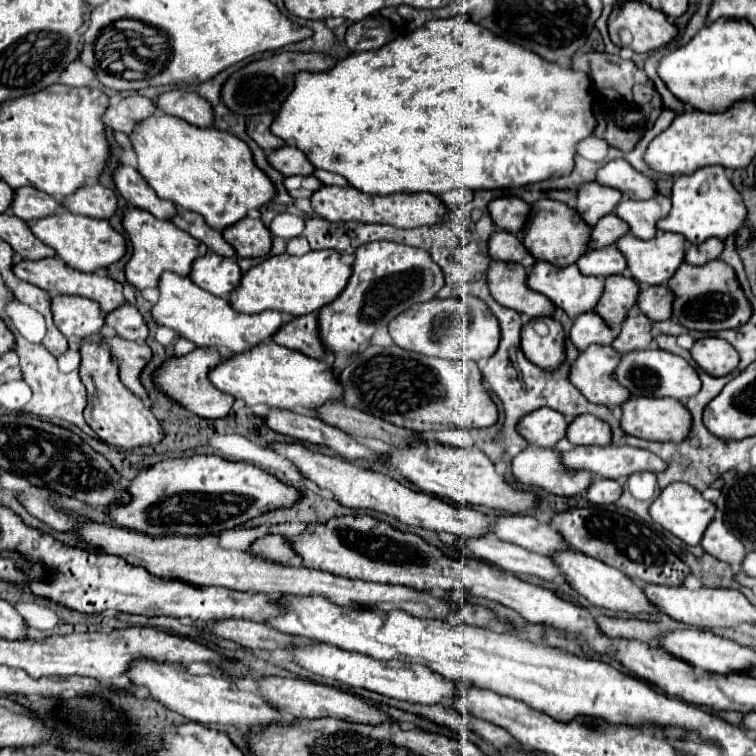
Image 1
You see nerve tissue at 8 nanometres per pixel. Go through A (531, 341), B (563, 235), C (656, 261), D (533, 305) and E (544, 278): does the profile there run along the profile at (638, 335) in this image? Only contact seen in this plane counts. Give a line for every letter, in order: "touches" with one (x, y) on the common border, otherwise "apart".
A: apart
B: apart
C: apart
D: apart
E: apart

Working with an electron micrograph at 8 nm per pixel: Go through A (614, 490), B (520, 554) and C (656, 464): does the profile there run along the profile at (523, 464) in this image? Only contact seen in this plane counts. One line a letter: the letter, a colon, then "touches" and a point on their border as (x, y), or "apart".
A: touches (589, 486)
B: apart
C: touches (575, 468)

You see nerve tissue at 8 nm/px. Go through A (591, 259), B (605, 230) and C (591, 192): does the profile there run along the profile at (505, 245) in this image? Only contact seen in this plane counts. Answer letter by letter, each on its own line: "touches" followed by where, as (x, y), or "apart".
A: apart
B: apart
C: apart

